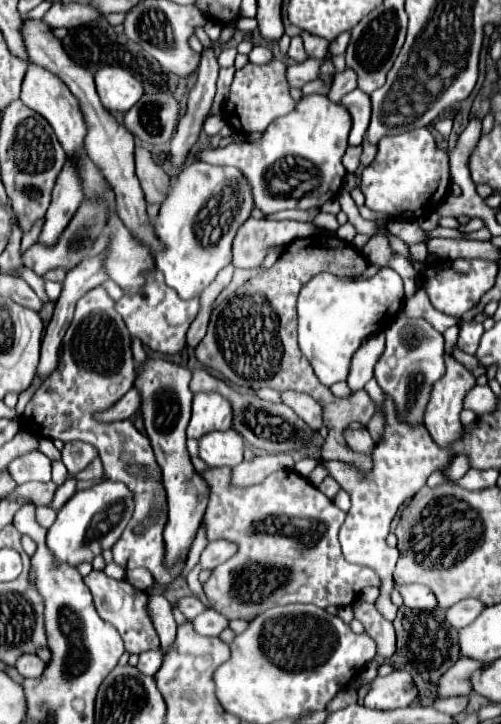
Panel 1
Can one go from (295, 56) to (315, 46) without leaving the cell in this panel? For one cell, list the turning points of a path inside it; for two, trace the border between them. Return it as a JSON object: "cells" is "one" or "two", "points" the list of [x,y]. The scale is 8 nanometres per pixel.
{"cells":"two","points":[[300,35],[302,37],[303,45],[306,49],[307,55],[309,56],[309,59]]}

